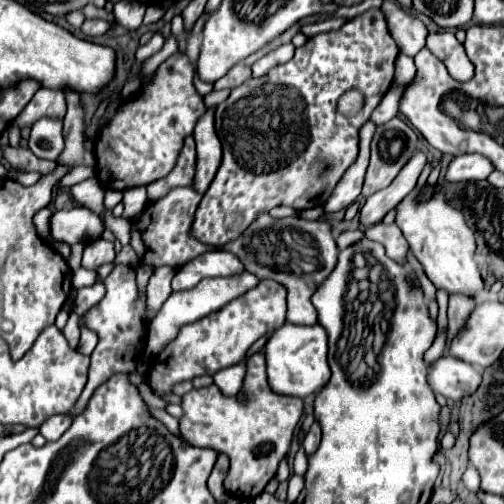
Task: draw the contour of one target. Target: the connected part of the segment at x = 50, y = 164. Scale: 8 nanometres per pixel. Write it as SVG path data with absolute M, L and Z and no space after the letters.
M5 146L3 148L3 157L14 169L20 169L23 172L38 171L41 175L46 175L53 172L57 166L55 161L37 158L28 148Z

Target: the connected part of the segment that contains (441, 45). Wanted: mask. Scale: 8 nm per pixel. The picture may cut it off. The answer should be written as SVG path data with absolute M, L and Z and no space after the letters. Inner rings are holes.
M430 32L426 48L448 66L448 72L456 76L456 80L466 82L474 74L474 66L466 58L462 44L454 38L454 32Z

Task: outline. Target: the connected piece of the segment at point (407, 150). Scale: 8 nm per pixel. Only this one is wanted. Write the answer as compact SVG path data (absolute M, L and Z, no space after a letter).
M392 118L378 126L370 144L370 164L364 176L362 196L368 198L380 188L386 188L410 160L412 152L416 152L416 146L418 136L404 120Z

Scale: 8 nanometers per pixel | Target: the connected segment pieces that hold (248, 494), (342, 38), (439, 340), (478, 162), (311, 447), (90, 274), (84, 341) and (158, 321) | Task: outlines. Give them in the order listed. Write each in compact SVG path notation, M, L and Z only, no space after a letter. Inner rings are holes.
M258 352L248 360L246 366L246 375L244 378L241 392L246 396L246 402L240 402L236 396L224 396L220 392L220 388L216 384L208 386L208 388L200 388L200 390L190 390L188 394L182 396L182 418L180 422L180 436L192 444L192 446L206 446L206 448L214 448L222 454L228 456L230 460L230 468L228 474L224 478L224 488L226 494L238 500L254 500L258 494L262 494L262 490L266 488L266 484L274 478L280 460L288 454L292 436L294 436L294 428L302 416L302 400L300 398L292 398L292 396L280 396L274 394L270 390L267 374L266 362L264 362L264 354Z
M372 8L346 20L338 32L308 38L304 46L296 48L290 62L276 66L262 78L252 78L234 88L230 96L216 106L216 132L222 142L222 164L198 206L192 236L204 244L222 246L240 236L260 212L270 212L274 206L284 204L298 212L324 206L344 170L356 160L358 130L394 82L396 56L398 46L388 32L386 18L380 8ZM348 90L358 90L364 96L358 118L346 118L336 110L338 98ZM322 162L328 166L314 172L312 166Z
M447 329L436 337L432 346L426 351L426 354L424 355L424 361L428 366L428 369L434 360L437 360L443 356L445 352L444 350L446 349L446 339Z
M462 154L456 156L446 172L448 182L458 180L486 180L494 170L492 162L480 154Z
M314 424L312 428L310 428L310 432L306 434L306 438L304 438L304 452L306 452L306 456L312 456L314 452L316 452L316 448L318 448L318 444L320 444L320 426L318 424Z
M80 266L80 268L74 272L72 286L74 286L74 288L86 288L86 286L94 286L96 282L98 282L98 272Z
M82 328L82 338L80 338L80 344L78 344L78 352L90 356L92 350L96 348L96 342L98 342L98 336L90 328Z
M242 272L240 276L228 276L228 278L208 278L202 280L198 286L194 286L192 290L184 290L184 292L172 292L170 298L164 302L164 306L160 308L160 312L156 314L156 318L150 324L150 332L148 332L148 342L146 342L146 352L150 356L156 356L158 352L162 352L170 340L180 332L180 328L184 324L190 324L194 320L200 320L216 310L220 310L222 306L226 306L230 300L234 300L236 296L244 294L246 290L254 288L260 280L256 276L252 276L250 272Z

